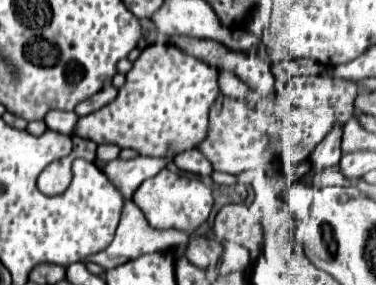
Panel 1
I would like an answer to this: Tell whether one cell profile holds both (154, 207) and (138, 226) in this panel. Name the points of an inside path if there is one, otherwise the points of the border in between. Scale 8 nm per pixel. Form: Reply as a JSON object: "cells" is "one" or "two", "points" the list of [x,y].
{"cells":"two","points":[[132,200],[142,210],[146,221],[154,229],[177,229],[191,235]]}

